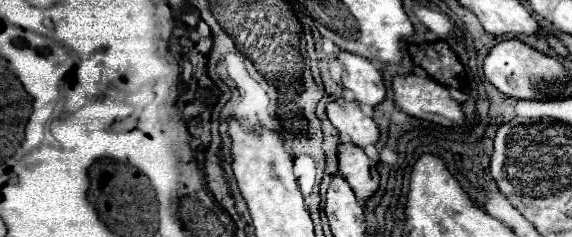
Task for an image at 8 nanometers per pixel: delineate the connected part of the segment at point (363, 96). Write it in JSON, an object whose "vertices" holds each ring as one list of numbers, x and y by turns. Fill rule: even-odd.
{"vertices":[[340,50,338,62,342,68,342,86,348,88,364,110,376,108,386,94,380,70,360,54]]}

